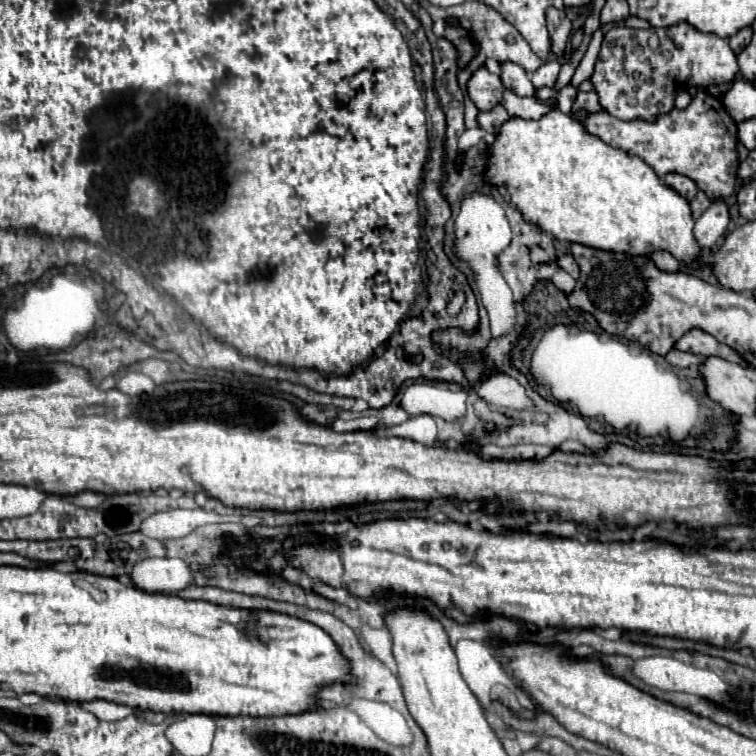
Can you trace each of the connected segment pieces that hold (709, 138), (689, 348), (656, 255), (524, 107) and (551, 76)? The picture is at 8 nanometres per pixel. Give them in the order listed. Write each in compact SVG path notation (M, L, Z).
M699 90L691 104L685 110L673 108L665 116L657 116L655 122L649 120L617 120L609 116L609 112L595 112L587 114L581 120L585 132L599 136L603 142L615 148L623 148L633 156L641 156L659 178L669 172L679 172L691 176L695 184L709 196L709 200L725 200L735 190L737 180L737 124L731 120L727 110L723 108L721 100Z
M691 330L687 332L677 344L675 344L677 350L683 350L683 352L691 352L691 354L699 354L699 356L705 356L705 358L711 358L711 356L719 356L723 360L729 360L729 362L737 362L737 364L743 364L745 366L745 360L731 348L727 348L725 344L719 344L711 334L703 332L703 330Z
M653 252L651 260L663 272L679 272L679 262L669 252Z
M511 90L503 94L503 106L511 116L519 116L525 120L539 120L541 116L553 110L553 104L545 104L535 98L521 98L521 96L515 96Z
M547 60L541 68L537 68L531 74L531 82L533 82L535 88L541 88L541 86L553 88L555 80L557 80L557 74L559 74L559 62L557 60Z

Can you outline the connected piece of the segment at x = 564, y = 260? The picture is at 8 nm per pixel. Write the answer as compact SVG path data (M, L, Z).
M571 254L561 256L561 258L557 260L557 264L559 264L565 272L569 272L573 278L579 278L579 264L575 264L575 258L573 258Z

